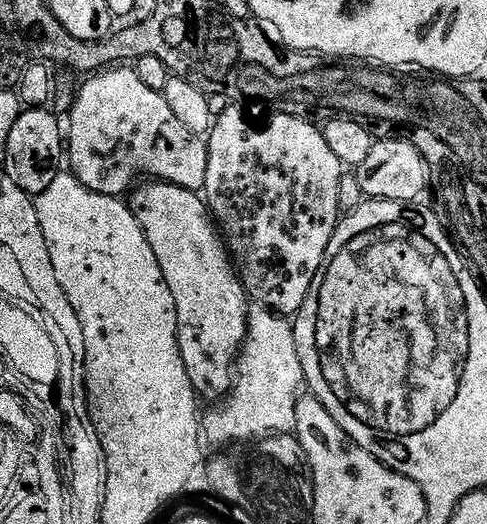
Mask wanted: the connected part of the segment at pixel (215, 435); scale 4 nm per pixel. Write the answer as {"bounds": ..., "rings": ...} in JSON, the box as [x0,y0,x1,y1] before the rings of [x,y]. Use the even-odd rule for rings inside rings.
{"bounds":[202,304,304,447],"rings":[[[252,304],[247,314],[247,340],[244,341],[239,354],[237,376],[231,386],[231,392],[222,407],[208,408],[211,410],[202,414],[202,436],[208,442],[211,440],[215,445],[223,445],[219,447],[231,447],[236,443],[254,443],[272,435],[290,434],[295,428],[295,408],[304,389],[303,368],[297,355],[294,324],[278,313],[272,313],[263,305]]]}

